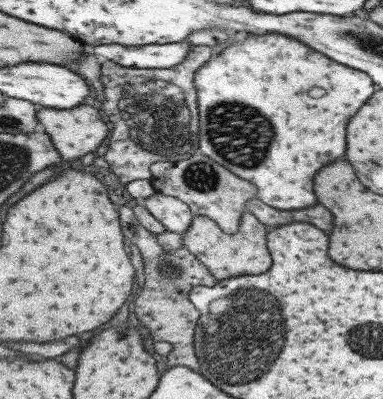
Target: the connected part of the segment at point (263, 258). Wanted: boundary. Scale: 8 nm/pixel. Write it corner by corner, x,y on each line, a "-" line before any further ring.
253,213
242,214
240,226
234,234
222,232
207,216
192,216
190,230
183,235
183,244
207,269
210,276
221,282
234,276
262,274
270,268
270,254
266,250
266,227
262,226

